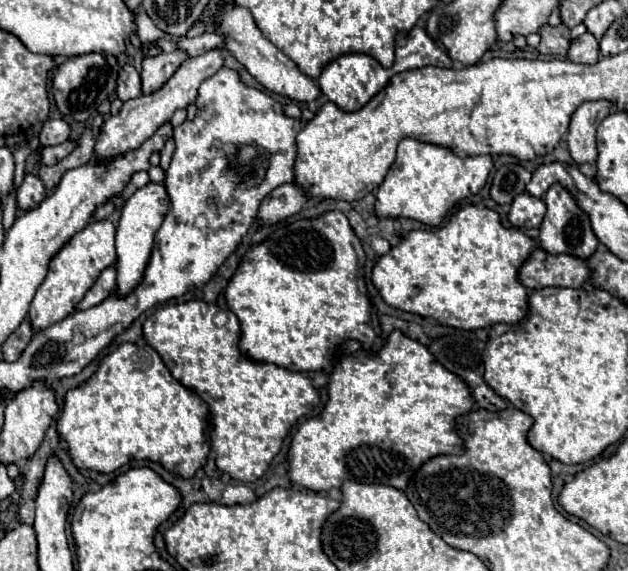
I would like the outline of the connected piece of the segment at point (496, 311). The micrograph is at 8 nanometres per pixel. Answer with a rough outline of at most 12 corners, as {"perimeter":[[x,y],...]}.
{"perimeter":[[464,205],[372,269],[396,309],[474,331],[526,317],[534,241]]}

